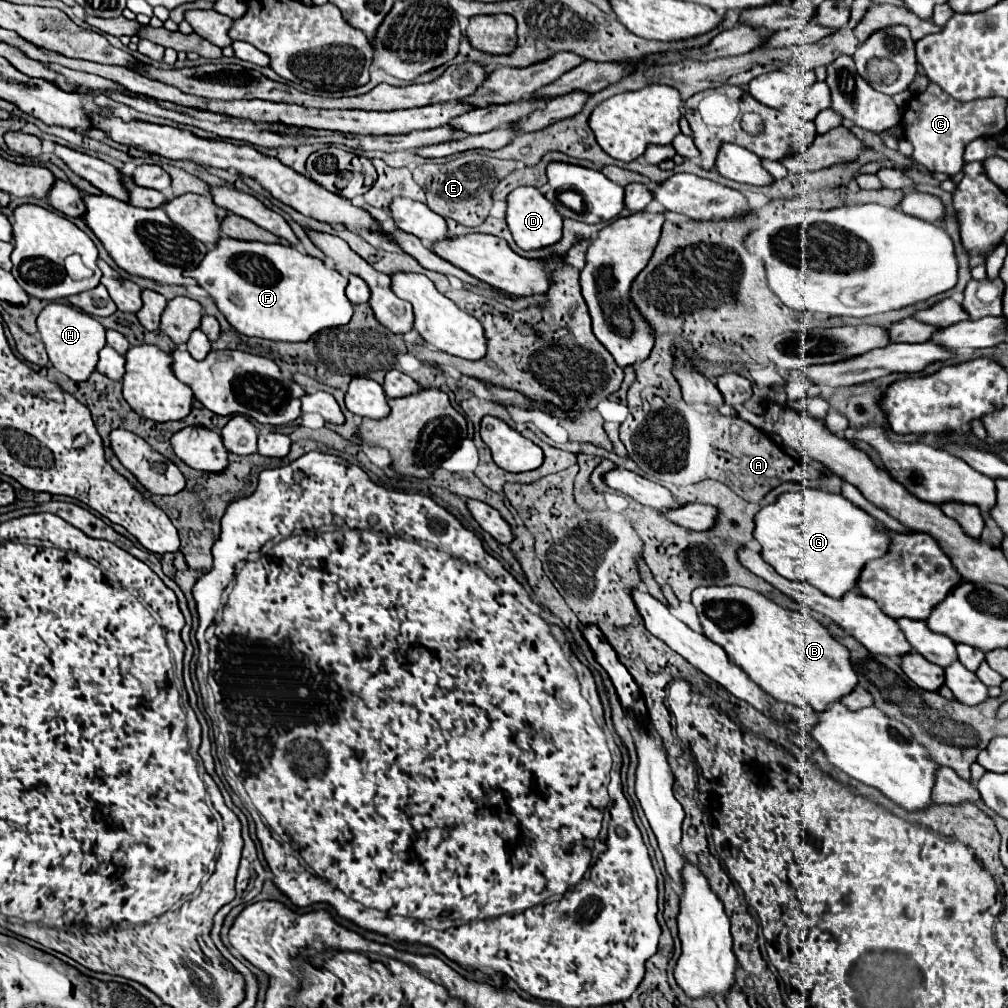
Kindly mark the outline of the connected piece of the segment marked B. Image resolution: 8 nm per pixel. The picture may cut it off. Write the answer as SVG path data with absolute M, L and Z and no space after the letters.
M742 586L696 588L692 592L692 604L698 610L704 634L720 644L756 684L762 684L766 692L774 692L778 700L790 700L790 704L798 706L804 700L816 712L824 712L848 696L858 684L848 648L832 638L810 614L786 610Z

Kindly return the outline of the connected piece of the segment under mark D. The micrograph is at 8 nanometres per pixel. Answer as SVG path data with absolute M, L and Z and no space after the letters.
M522 186L522 188L516 188L508 194L506 222L508 222L508 228L514 236L514 242L526 252L540 250L540 248L552 246L562 240L562 216L558 214L554 204L550 204L550 200L546 200L546 196L538 188Z

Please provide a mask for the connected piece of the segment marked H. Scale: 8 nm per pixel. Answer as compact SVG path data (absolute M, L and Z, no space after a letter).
M52 302L38 316L38 332L42 336L42 342L46 344L48 358L56 370L66 374L74 382L84 382L90 378L98 362L98 352L102 346L106 346L106 330L96 318L72 306Z

